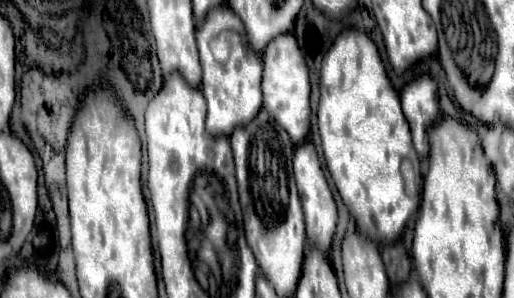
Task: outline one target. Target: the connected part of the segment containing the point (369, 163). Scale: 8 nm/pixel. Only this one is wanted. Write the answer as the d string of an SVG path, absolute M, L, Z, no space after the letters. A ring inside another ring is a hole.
M347 28L333 40L323 56L319 92L321 100L317 116L325 162L345 206L357 222L357 230L383 244L395 242L401 236L409 216L419 210L423 178L421 162L413 148L409 124L401 112L399 94L387 78L379 50L369 34L357 28Z

